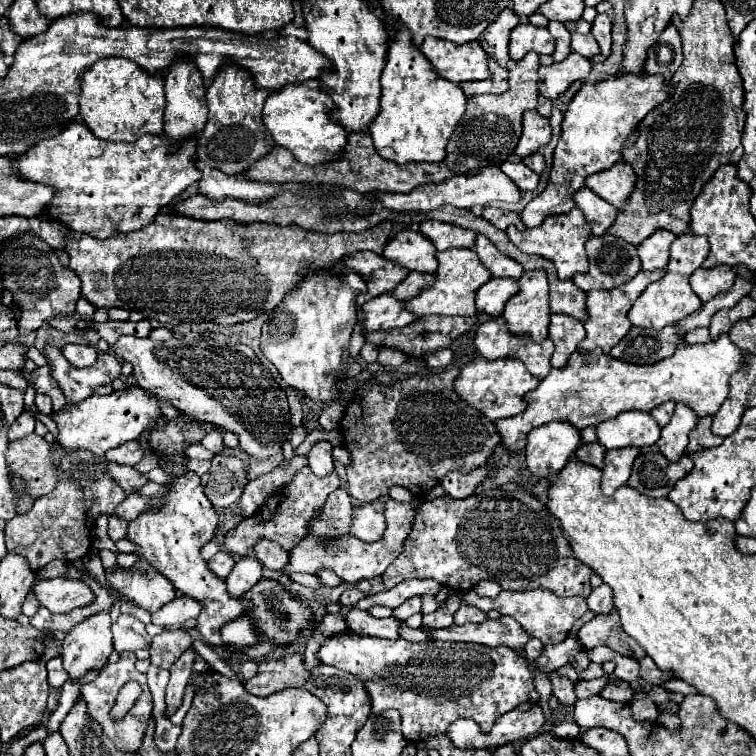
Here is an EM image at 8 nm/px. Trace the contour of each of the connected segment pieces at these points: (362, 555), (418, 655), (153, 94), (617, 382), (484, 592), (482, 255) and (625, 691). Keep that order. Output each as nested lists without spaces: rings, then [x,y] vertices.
[[[387,500],[385,502],[385,534],[381,540],[377,542],[363,542],[359,538],[355,538],[353,534],[345,534],[345,536],[337,536],[337,538],[321,538],[321,536],[311,536],[307,534],[307,538],[301,540],[301,544],[297,544],[291,552],[289,552],[289,566],[287,572],[307,572],[307,574],[317,574],[323,568],[333,570],[339,578],[343,578],[345,582],[361,582],[361,580],[369,580],[375,576],[381,576],[387,566],[401,554],[401,548],[411,532],[413,526],[413,516],[415,516],[415,504],[403,504],[403,502],[395,502],[395,500]]]
[[[353,632],[333,634],[329,636],[321,648],[317,650],[317,660],[327,666],[335,666],[339,670],[351,672],[357,676],[371,698],[371,714],[381,714],[383,710],[395,708],[401,714],[403,736],[409,742],[427,740],[427,736],[439,736],[447,730],[447,726],[457,718],[473,718],[481,732],[489,732],[495,718],[517,708],[519,704],[529,700],[529,692],[533,690],[533,672],[529,660],[521,658],[507,646],[481,646],[481,644],[465,644],[465,642],[407,642],[403,638],[383,640],[359,636]]]
[[[103,58],[81,78],[79,114],[89,130],[101,140],[133,142],[145,134],[163,134],[165,94],[161,76],[149,76],[125,58]]]
[[[727,334],[719,336],[717,342],[709,344],[679,344],[671,358],[665,358],[651,366],[639,366],[615,360],[603,354],[599,348],[583,354],[573,352],[565,368],[551,368],[551,372],[541,380],[539,388],[525,396],[527,410],[513,418],[497,420],[497,430],[503,444],[509,450],[523,450],[527,444],[527,434],[553,420],[567,420],[579,430],[587,426],[611,420],[627,410],[651,412],[655,406],[675,400],[687,404],[699,418],[713,416],[723,404],[729,392],[729,378],[741,368],[741,350],[729,340]]]
[[[483,580],[483,582],[479,582],[479,584],[475,586],[475,592],[477,592],[479,596],[495,598],[495,596],[501,592],[501,586],[499,586],[499,584],[495,584],[493,580]]]
[[[483,234],[477,236],[475,252],[479,254],[479,260],[493,272],[493,276],[497,276],[497,278],[515,278],[515,280],[521,278],[521,274],[523,274],[521,264],[517,264],[513,258],[501,254],[487,236],[483,236]]]
[[[623,682],[623,684],[609,684],[609,686],[605,686],[605,690],[601,692],[601,696],[605,700],[627,704],[633,698],[633,690],[631,690],[631,686],[627,682]]]

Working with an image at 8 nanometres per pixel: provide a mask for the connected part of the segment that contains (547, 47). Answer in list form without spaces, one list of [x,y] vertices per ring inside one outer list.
[[[519,24],[511,32],[509,40],[509,56],[511,60],[521,60],[527,52],[537,54],[551,54],[555,50],[555,40],[551,38],[547,28],[533,26],[533,24]]]

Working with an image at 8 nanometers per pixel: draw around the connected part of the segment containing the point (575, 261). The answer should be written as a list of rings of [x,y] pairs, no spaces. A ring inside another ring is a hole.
[[[573,208],[567,214],[559,214],[559,216],[549,216],[543,220],[541,226],[537,228],[527,228],[523,232],[519,232],[515,226],[507,228],[509,240],[525,254],[537,254],[543,256],[551,262],[555,262],[557,274],[561,280],[571,280],[577,272],[587,272],[589,270],[589,260],[587,260],[587,252],[585,252],[585,242],[591,236],[591,228],[583,216],[583,212],[579,208]]]

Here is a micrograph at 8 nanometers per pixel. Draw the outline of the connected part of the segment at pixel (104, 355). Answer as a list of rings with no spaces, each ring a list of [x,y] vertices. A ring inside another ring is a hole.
[[[47,346],[45,356],[67,402],[81,402],[93,394],[111,394],[113,380],[121,376],[121,362],[109,352],[101,352],[89,368],[73,368],[55,346]]]

